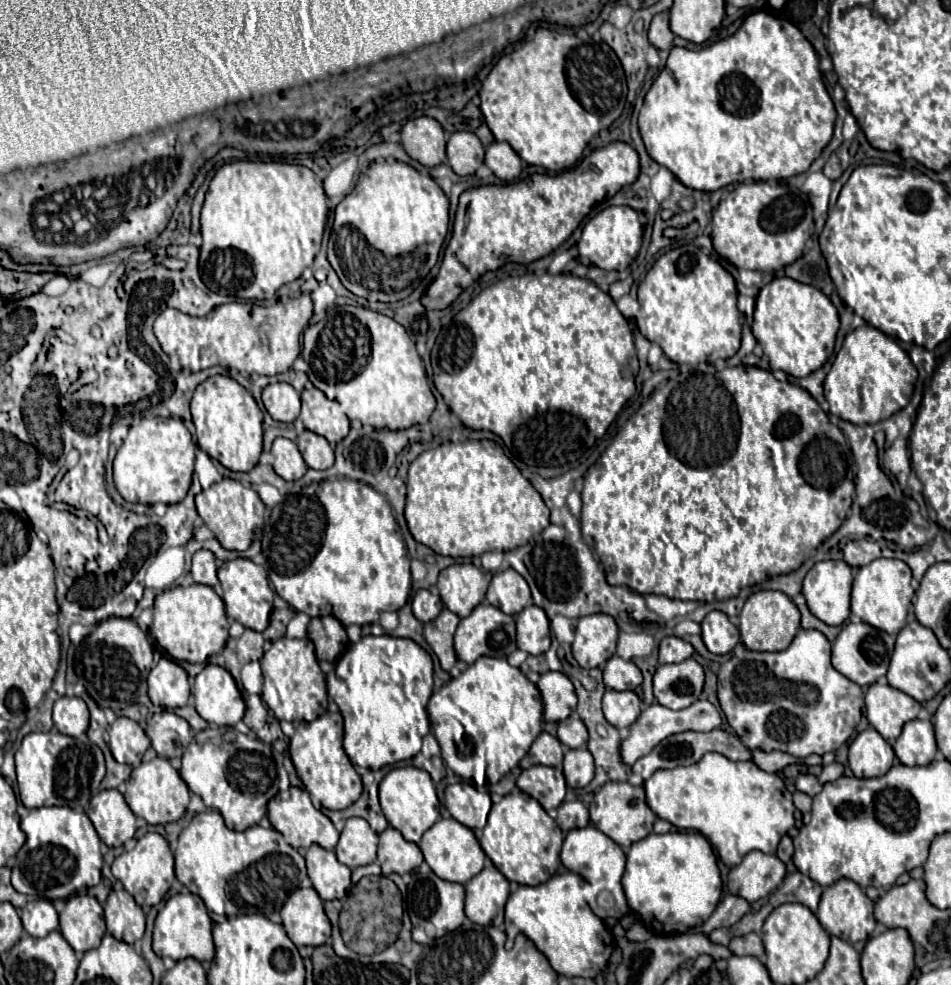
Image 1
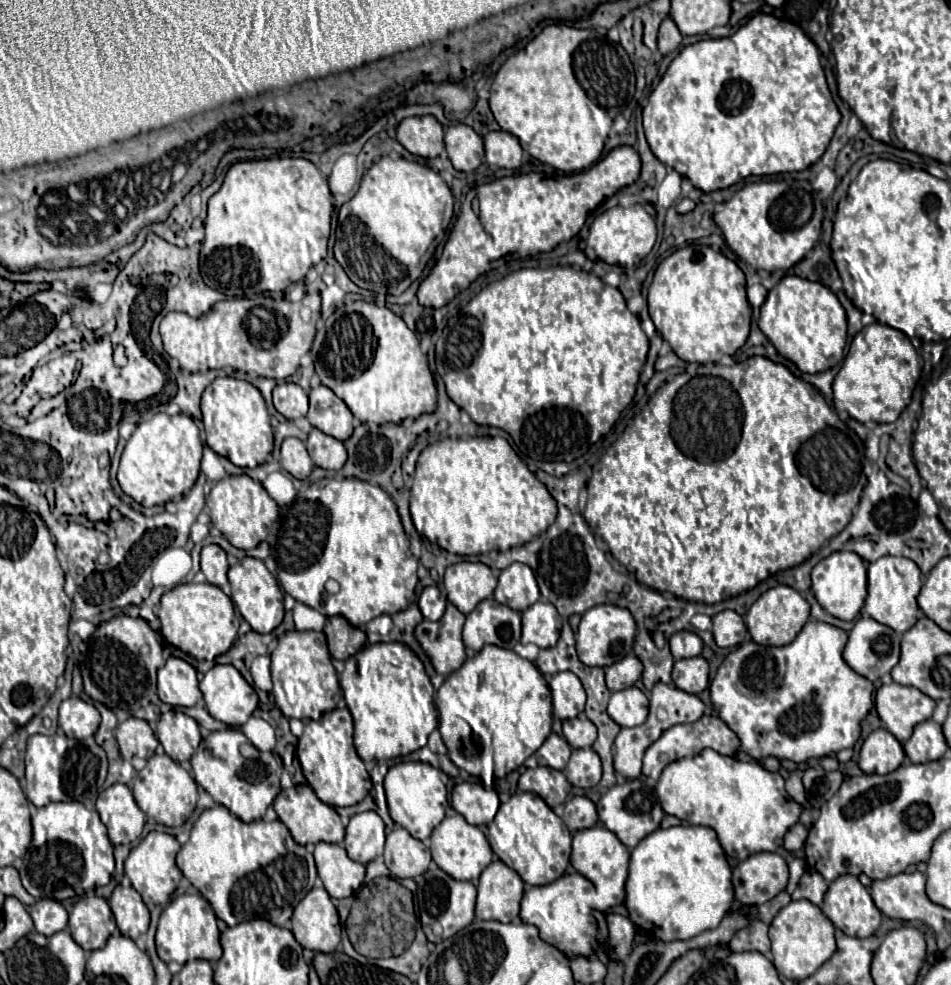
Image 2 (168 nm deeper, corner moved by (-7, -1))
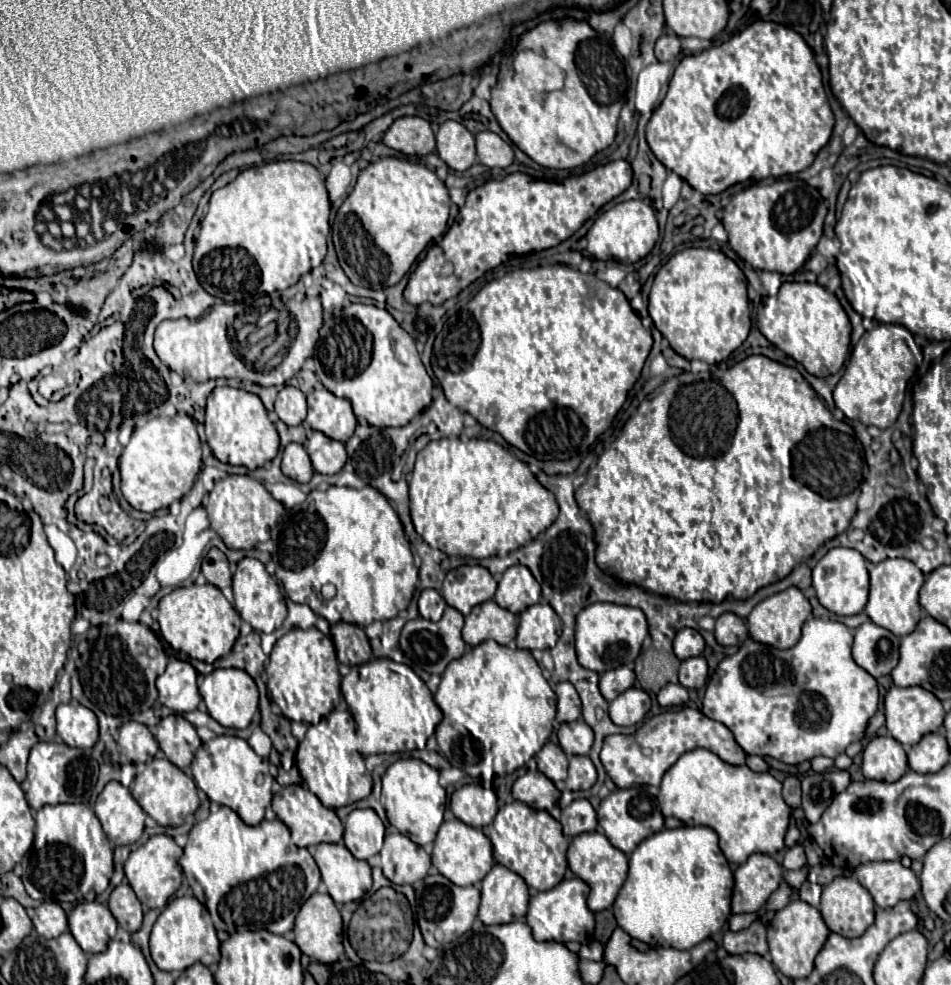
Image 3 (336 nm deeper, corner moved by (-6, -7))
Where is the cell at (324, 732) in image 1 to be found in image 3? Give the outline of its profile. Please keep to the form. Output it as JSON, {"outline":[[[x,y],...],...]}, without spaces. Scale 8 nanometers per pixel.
{"outline":[[[334,710],[316,726],[310,726],[296,750],[296,766],[320,802],[340,808],[366,798],[372,792],[372,774],[364,766],[364,756],[356,748],[356,722],[348,710]]]}

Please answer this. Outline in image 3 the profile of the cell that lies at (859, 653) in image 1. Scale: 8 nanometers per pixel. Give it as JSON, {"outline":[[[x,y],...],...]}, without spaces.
{"outline":[[[868,620],[854,630],[852,656],[868,674],[880,678],[890,674],[898,664],[898,644],[898,636]]]}

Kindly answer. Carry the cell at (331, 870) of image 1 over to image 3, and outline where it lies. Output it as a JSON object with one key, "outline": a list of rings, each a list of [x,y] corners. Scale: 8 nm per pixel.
{"outline":[[[342,842],[318,844],[314,860],[322,872],[328,894],[336,904],[360,900],[372,888],[370,864],[354,858]]]}

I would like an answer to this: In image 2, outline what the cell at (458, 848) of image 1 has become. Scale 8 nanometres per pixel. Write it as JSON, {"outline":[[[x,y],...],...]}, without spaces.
{"outline":[[[459,814],[445,818],[431,834],[431,854],[433,854],[433,862],[451,878],[455,880],[477,880],[481,876],[481,872],[491,864],[493,852],[491,846],[485,838],[485,834],[477,828],[467,824],[467,820]]]}

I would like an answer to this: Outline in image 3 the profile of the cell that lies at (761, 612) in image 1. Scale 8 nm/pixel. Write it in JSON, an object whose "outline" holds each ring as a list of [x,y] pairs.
{"outline":[[[790,586],[784,592],[768,596],[760,604],[756,604],[756,608],[746,618],[746,624],[748,624],[750,636],[756,642],[762,642],[762,644],[768,644],[774,648],[792,648],[798,642],[800,628],[810,614],[812,614],[812,606],[810,606],[808,598],[796,586]]]}

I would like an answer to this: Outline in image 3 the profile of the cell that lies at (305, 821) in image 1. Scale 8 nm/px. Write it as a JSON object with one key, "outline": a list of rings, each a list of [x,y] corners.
{"outline":[[[290,784],[284,786],[278,794],[272,798],[272,810],[278,814],[278,818],[290,828],[292,840],[296,846],[314,846],[320,842],[342,842],[342,822],[336,816],[332,808],[322,806],[316,794],[312,794],[306,786]]]}

